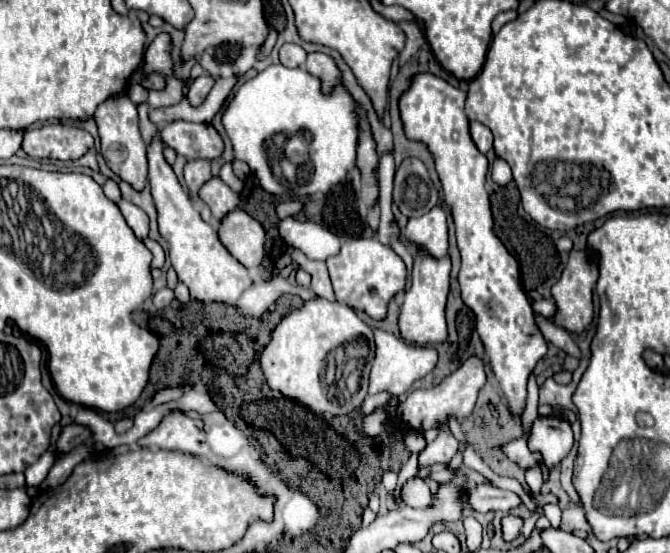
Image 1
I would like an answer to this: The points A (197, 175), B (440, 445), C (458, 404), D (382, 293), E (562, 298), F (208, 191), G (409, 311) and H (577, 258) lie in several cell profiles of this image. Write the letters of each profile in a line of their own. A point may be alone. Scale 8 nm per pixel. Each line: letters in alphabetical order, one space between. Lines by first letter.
A
B
C
D
E H
F
G

